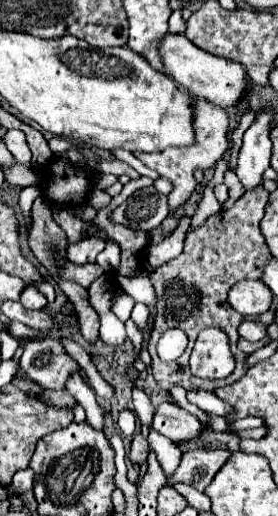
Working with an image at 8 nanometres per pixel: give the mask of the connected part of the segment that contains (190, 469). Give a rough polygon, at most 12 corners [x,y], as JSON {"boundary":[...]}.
{"boundary":[[228,449],[182,455],[166,485],[182,481],[204,491],[228,461]]}

